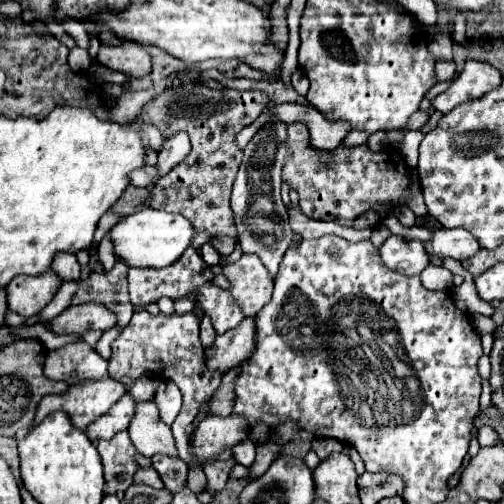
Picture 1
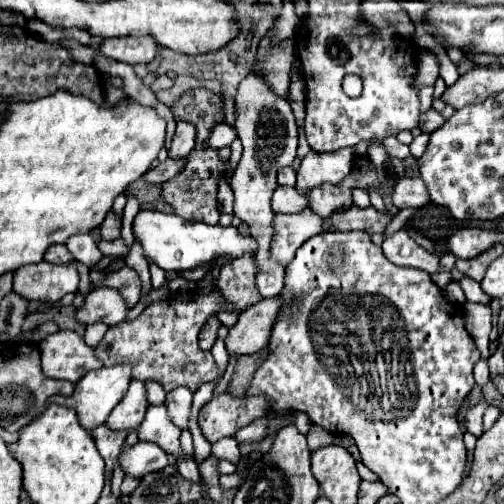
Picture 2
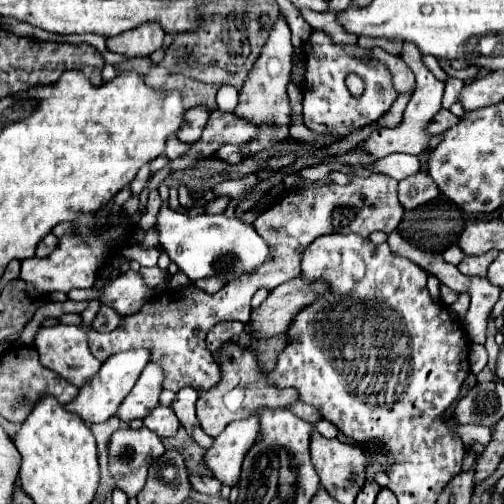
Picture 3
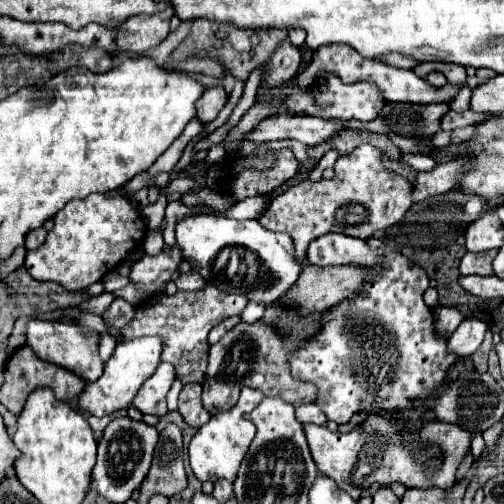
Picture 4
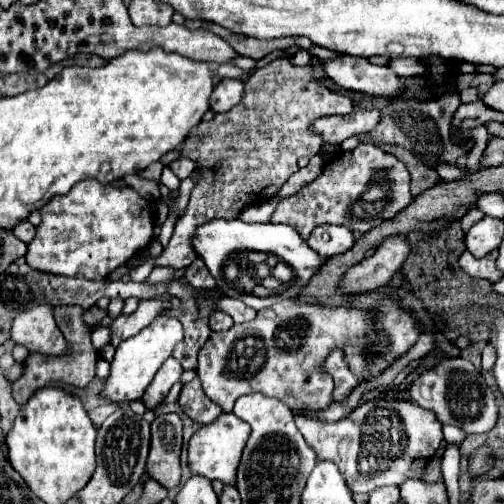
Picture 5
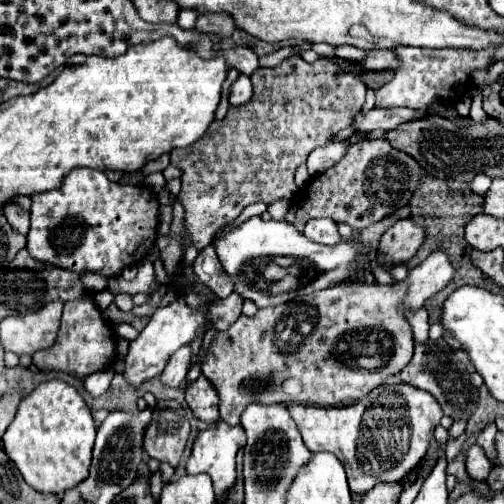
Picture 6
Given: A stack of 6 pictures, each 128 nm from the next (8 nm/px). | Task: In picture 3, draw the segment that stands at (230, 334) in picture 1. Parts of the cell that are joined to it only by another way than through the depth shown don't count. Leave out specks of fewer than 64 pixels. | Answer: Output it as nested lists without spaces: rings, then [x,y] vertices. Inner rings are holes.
[[[302,278],[288,280],[274,288],[270,296],[250,314],[248,326],[254,338],[270,338],[284,334],[288,330],[288,322],[292,322],[292,316],[308,306],[318,292],[324,292],[324,282],[306,284]]]

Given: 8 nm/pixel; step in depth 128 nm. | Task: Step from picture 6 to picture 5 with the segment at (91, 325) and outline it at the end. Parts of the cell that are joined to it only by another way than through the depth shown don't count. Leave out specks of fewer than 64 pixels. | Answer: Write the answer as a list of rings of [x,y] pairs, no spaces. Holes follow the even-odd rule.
[[[56,306],[54,308],[54,316],[56,316],[56,322],[58,322],[58,328],[62,330],[62,334],[68,340],[70,354],[64,354],[60,358],[56,358],[56,356],[28,354],[28,358],[24,360],[24,372],[22,372],[22,376],[12,384],[12,396],[14,396],[14,400],[20,406],[24,406],[28,402],[28,398],[38,388],[44,388],[48,384],[62,382],[62,384],[70,384],[70,386],[76,386],[76,388],[86,388],[88,382],[96,376],[98,350],[90,342],[90,332],[88,332],[88,326],[82,320],[82,314],[84,314],[84,310],[76,308],[76,306]]]

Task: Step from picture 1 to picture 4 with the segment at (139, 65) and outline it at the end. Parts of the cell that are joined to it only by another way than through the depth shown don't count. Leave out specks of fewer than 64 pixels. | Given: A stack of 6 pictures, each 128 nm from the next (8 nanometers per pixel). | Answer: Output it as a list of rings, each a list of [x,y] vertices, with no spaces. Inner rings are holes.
[[[172,6],[158,14],[138,14],[124,22],[124,32],[116,34],[116,44],[124,52],[144,52],[158,46],[170,32],[170,18],[174,16]]]

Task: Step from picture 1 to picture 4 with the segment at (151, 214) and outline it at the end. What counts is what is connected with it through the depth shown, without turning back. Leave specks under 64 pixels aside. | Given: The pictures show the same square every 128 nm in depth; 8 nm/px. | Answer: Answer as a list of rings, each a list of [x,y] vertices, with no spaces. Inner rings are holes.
[[[194,214],[188,218],[182,218],[176,222],[176,246],[182,252],[182,258],[208,280],[208,284],[216,284],[220,290],[230,292],[232,280],[226,276],[226,268],[218,270],[216,260],[226,248],[246,248],[252,250],[260,260],[260,272],[266,274],[266,280],[270,280],[268,288],[254,288],[254,290],[242,290],[250,300],[274,304],[280,300],[280,296],[298,280],[300,272],[306,264],[298,264],[294,258],[292,240],[284,236],[282,232],[270,232],[258,224],[258,220],[234,220],[228,216],[214,216],[214,214]]]

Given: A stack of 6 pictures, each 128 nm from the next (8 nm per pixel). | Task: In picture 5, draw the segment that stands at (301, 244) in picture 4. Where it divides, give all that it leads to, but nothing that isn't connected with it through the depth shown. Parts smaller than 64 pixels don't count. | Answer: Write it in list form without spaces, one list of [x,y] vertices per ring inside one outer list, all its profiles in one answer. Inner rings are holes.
[[[358,144],[354,150],[342,152],[330,160],[320,178],[280,200],[270,222],[292,226],[302,240],[308,240],[310,232],[320,224],[340,224],[352,232],[364,234],[384,220],[392,220],[410,202],[412,194],[406,166],[374,144]]]

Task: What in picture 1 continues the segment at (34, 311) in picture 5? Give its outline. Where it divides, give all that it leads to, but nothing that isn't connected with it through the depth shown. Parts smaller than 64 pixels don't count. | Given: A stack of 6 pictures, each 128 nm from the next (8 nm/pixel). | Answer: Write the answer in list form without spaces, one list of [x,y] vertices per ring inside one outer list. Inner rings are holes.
[[[86,342],[66,344],[60,350],[48,352],[44,374],[52,380],[76,384],[82,380],[100,380],[108,372],[108,362],[102,360]]]

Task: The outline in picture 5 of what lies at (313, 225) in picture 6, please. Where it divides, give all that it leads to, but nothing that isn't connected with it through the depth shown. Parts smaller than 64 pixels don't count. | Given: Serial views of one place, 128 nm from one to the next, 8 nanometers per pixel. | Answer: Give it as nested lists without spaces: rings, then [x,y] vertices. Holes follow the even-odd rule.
[[[334,224],[316,226],[312,236],[308,238],[308,246],[314,252],[320,252],[322,258],[332,258],[332,256],[344,254],[354,246],[354,242],[356,242],[356,238],[352,236],[352,232],[348,228],[340,228]]]

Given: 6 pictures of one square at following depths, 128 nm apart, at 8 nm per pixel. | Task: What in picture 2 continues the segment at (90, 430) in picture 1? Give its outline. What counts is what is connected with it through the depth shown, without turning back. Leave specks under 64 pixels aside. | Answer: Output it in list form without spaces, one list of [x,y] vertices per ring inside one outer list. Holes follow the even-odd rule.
[[[132,380],[124,400],[114,408],[114,412],[110,412],[106,426],[110,430],[134,430],[144,418],[146,408],[148,408],[148,400],[146,400],[144,382]]]

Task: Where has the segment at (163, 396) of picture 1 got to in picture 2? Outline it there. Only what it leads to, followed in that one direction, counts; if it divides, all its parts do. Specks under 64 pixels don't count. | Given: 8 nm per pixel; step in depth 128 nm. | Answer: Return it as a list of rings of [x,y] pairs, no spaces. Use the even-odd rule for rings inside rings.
[[[176,388],[172,392],[166,394],[164,400],[166,408],[168,408],[168,416],[170,420],[186,430],[188,428],[188,416],[190,416],[190,408],[192,408],[192,392],[186,392],[186,388]]]

